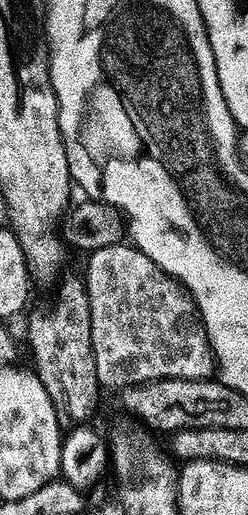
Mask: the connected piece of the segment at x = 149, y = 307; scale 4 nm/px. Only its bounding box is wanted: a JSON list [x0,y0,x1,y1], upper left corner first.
[84,242,215,389]

